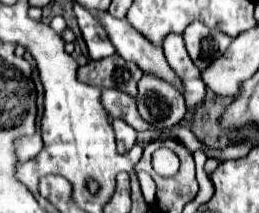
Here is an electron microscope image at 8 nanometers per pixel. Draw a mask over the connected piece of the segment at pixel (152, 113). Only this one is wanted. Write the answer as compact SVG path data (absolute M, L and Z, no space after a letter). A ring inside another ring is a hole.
M143 75L139 81L137 109L149 125L157 129L169 129L179 125L187 113L183 95L163 79L155 75Z

